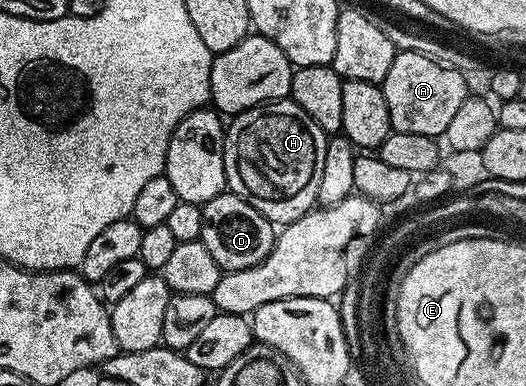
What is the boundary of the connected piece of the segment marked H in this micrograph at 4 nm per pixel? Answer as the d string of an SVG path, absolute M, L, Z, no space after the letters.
M291 100L265 102L263 106L255 106L249 110L244 110L242 113L235 115L227 123L224 132L224 167L226 168L227 189L242 200L246 200L246 204L253 206L259 214L266 216L269 222L275 224L277 227L283 228L289 226L294 220L306 216L317 205L318 184L322 180L322 164L326 160L326 144L328 140L329 135L325 134L322 128L318 128L318 124L314 124L314 120L310 120L310 116L306 116L306 112L302 112L302 108L297 102Z

